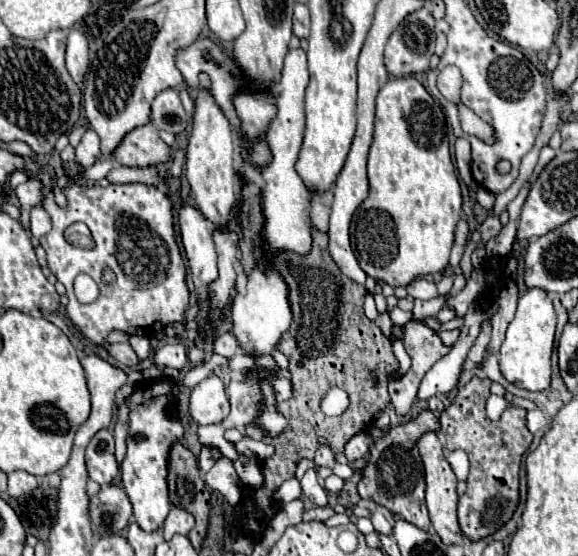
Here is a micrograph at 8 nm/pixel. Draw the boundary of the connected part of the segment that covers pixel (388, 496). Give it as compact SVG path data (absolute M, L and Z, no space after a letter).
M430 410L420 412L420 416L408 424L390 426L390 430L382 438L378 438L374 448L370 450L368 464L358 484L358 494L362 498L376 500L388 510L396 510L396 514L400 514L402 518L408 518L408 522L426 530L430 526L430 518L424 502L424 466L416 448L416 440L424 432L430 432L430 430L438 432L438 428L440 428L438 418Z

